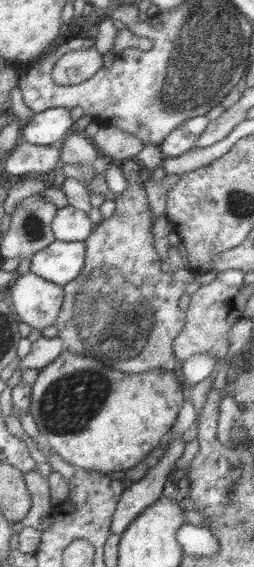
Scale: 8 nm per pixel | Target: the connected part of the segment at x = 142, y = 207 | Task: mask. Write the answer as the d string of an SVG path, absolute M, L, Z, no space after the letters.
M136 159L125 160L120 164L125 179L127 179L127 188L125 188L123 194L119 194L114 200L116 209L113 215L103 219L99 224L95 225L91 234L84 240L87 252L80 276L64 286L64 304L55 324L58 328L58 338L61 338L66 343L67 349L70 352L79 354L83 357L96 359L109 366L109 369L117 370L121 373L140 374L156 369L173 372L178 368L178 359L173 353L173 342L175 341L175 338L177 338L177 334L183 330L186 322L186 312L179 309L179 298L185 293L187 285L194 281L196 273L189 268L182 268L177 271L165 273L161 270L162 260L155 249L155 240L152 232L155 218L151 216L146 190L142 184L142 180L146 175L145 169Z

